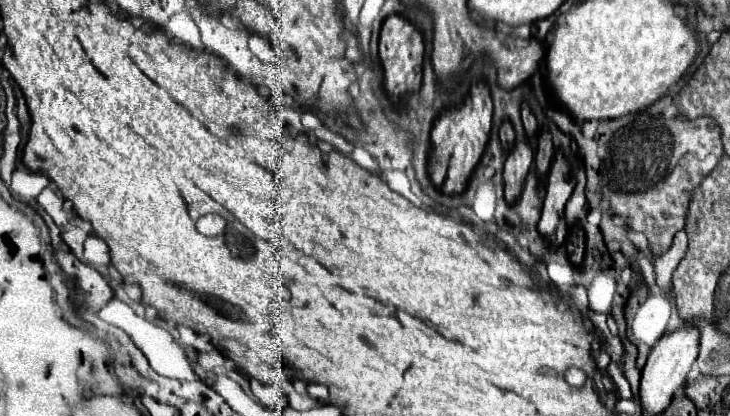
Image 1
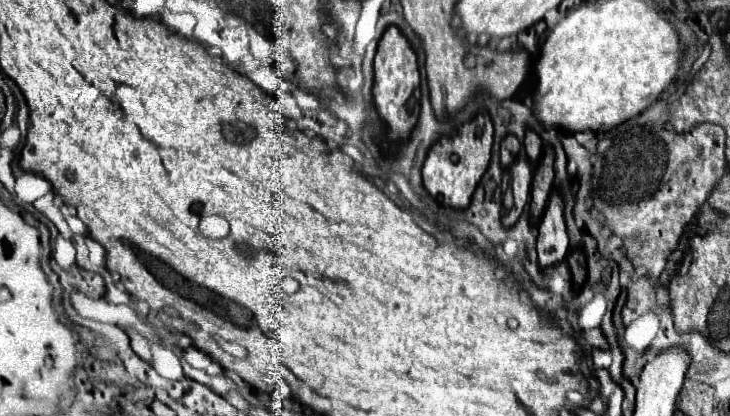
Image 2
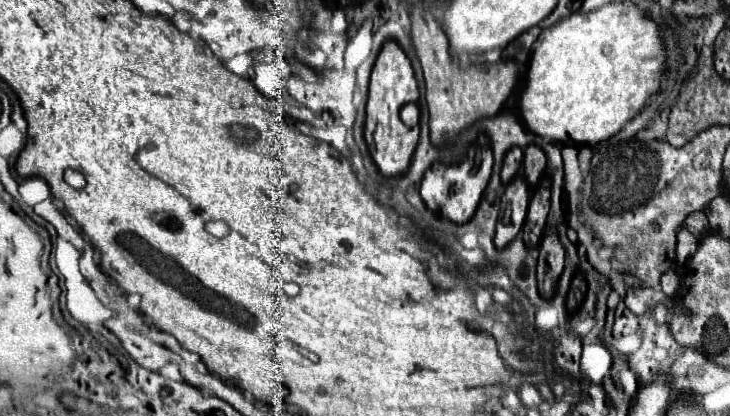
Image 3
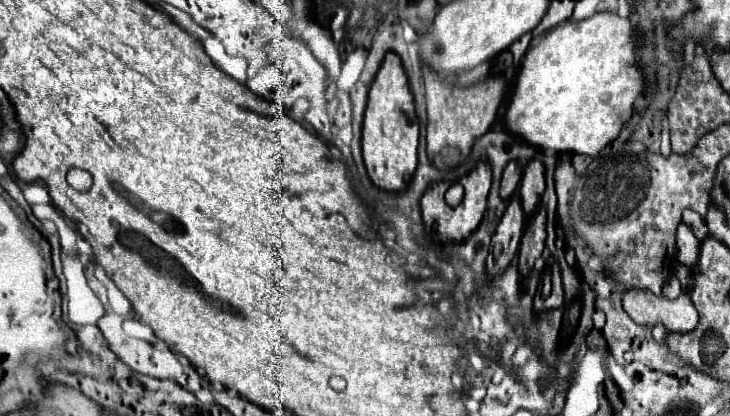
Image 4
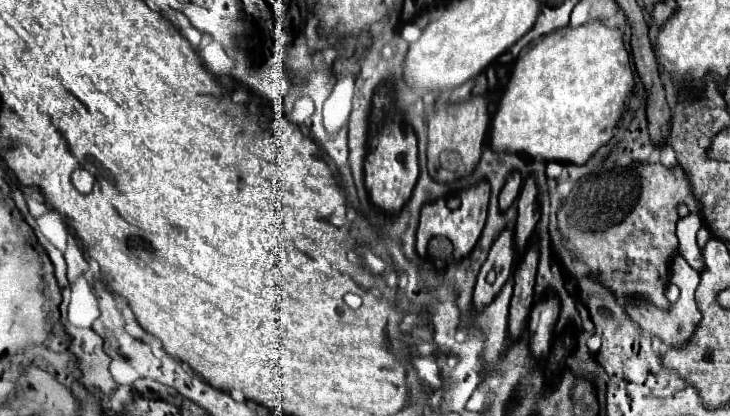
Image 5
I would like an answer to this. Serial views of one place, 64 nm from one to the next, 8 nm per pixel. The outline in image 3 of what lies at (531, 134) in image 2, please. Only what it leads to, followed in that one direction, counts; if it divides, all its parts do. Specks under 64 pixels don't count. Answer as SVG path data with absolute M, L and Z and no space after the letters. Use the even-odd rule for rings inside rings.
M528 144L528 148L524 150L522 168L524 168L524 176L530 184L530 188L534 188L542 180L542 176L546 174L546 156L544 156L540 146Z

